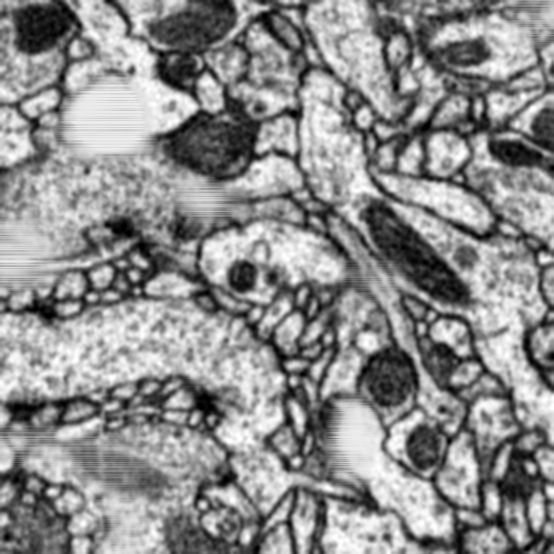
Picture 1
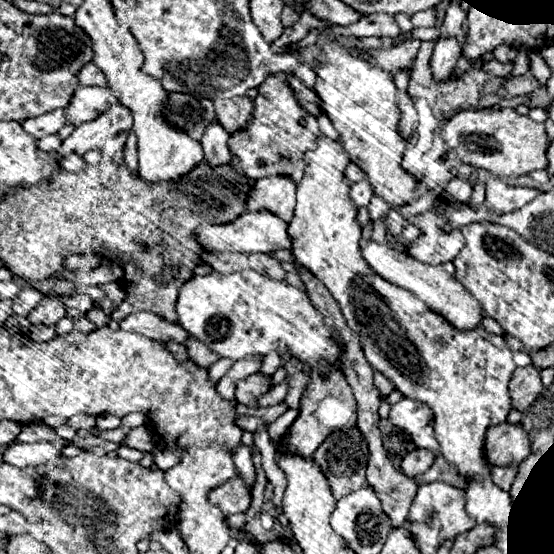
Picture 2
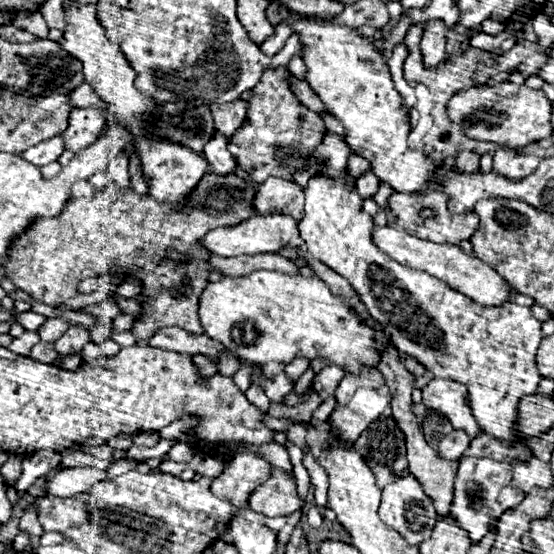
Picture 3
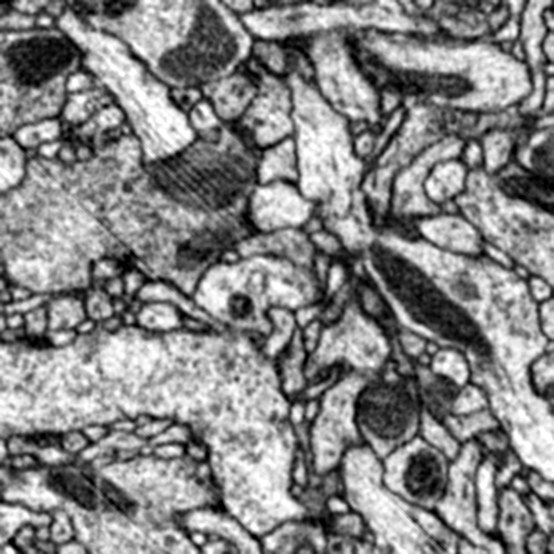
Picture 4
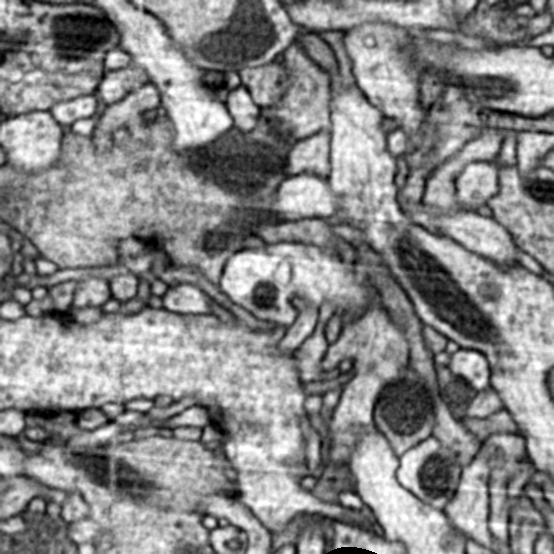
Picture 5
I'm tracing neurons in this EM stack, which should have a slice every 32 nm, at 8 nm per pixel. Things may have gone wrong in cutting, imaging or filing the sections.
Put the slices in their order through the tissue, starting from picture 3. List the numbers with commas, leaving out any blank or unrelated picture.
3, 2, 1, 5, 4

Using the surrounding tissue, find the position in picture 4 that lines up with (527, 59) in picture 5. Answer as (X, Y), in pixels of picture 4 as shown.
(487, 56)

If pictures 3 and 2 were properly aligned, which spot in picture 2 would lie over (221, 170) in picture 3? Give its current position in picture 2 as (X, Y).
(215, 164)

